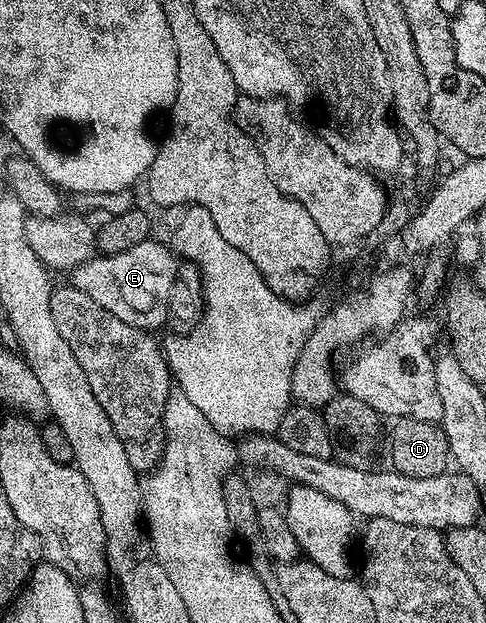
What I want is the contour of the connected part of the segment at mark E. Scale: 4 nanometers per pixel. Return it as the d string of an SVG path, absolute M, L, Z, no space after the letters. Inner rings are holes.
M151 237L132 245L132 249L124 249L124 253L95 254L76 269L76 286L82 293L88 293L96 305L108 309L112 317L120 317L120 321L143 331L158 333L161 327L167 327L167 332L185 333L192 330L200 318L202 276L195 263L189 263L156 239Z

